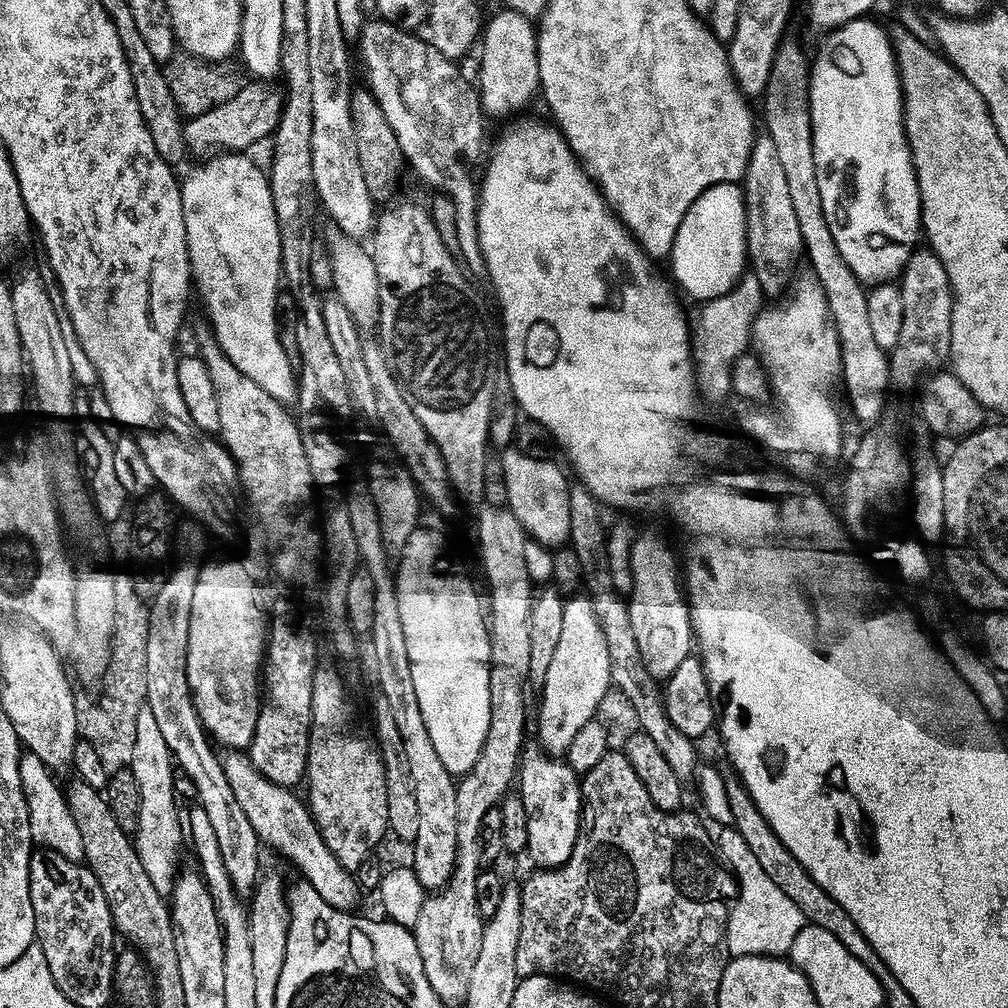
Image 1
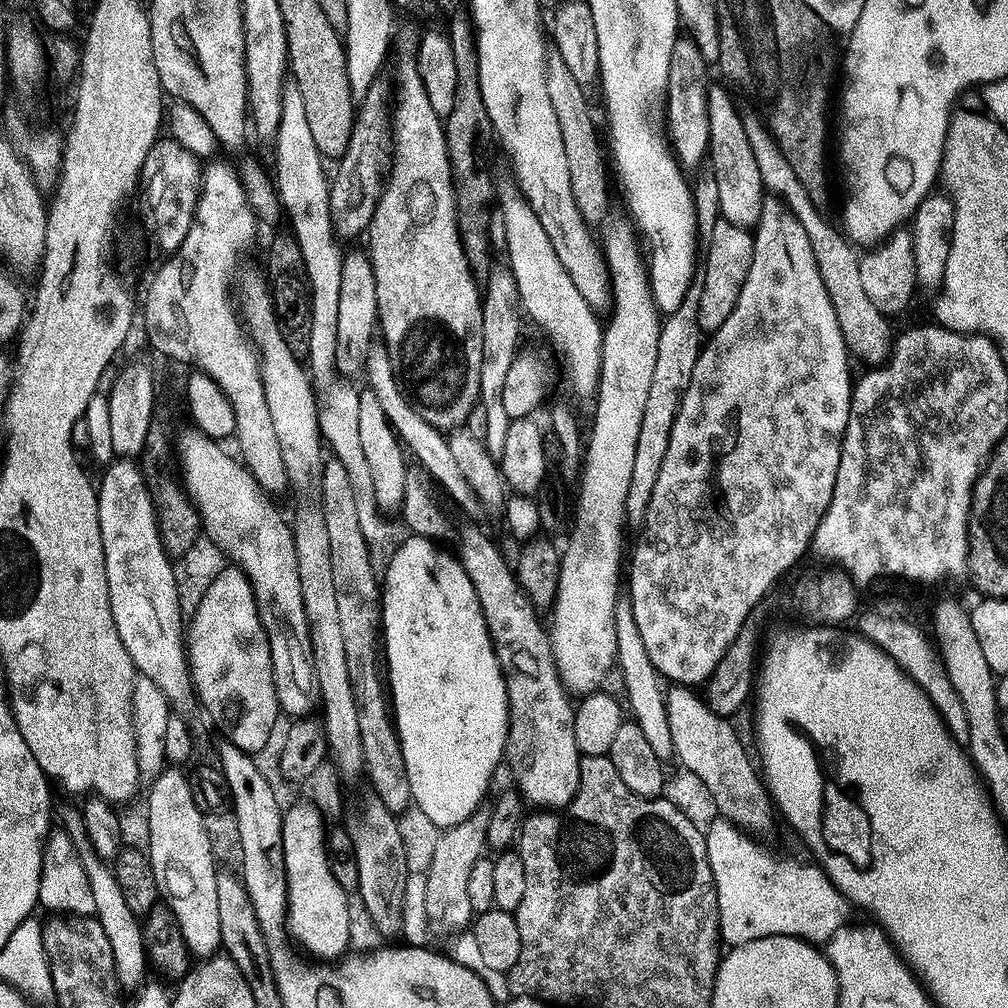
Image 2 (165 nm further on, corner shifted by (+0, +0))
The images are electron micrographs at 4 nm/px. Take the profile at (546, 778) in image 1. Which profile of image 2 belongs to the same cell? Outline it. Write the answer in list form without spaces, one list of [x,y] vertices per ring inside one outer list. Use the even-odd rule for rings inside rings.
[[[464,528],[460,532],[460,565],[466,570],[480,603],[480,612],[488,627],[492,649],[504,676],[508,695],[508,737],[504,743],[506,764],[512,767],[515,787],[529,805],[537,804],[540,810],[563,810],[567,808],[580,781],[581,752],[574,740],[575,707],[570,702],[570,693],[560,681],[556,663],[552,657],[552,641],[549,633],[536,621],[537,609],[533,608],[527,596],[520,589],[511,563],[504,561],[495,544],[480,528]]]

